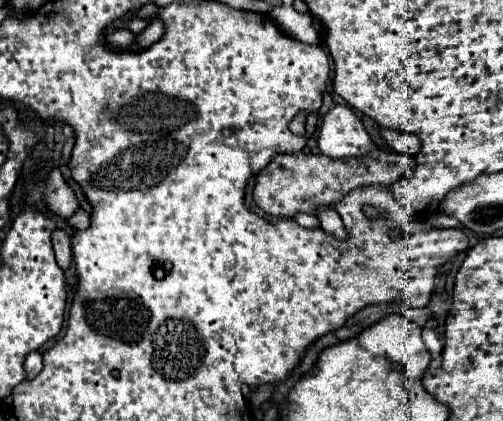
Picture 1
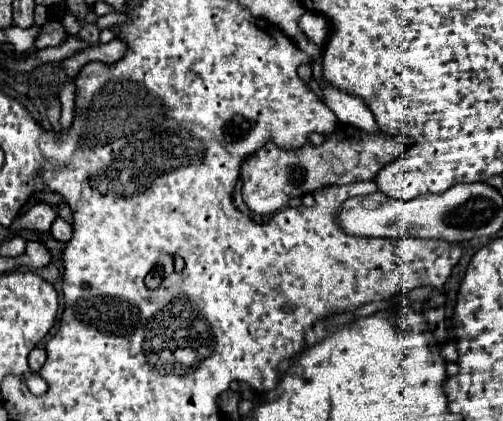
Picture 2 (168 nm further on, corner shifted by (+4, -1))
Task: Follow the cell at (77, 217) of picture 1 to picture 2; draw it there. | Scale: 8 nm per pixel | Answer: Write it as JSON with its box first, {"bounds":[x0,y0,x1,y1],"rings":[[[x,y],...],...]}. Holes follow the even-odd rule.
{"bounds":[50,218,72,242],"rings":[[[56,218],[54,224],[52,224],[52,230],[50,230],[52,238],[54,240],[60,240],[60,242],[68,242],[72,238],[72,226],[68,222],[64,222],[62,218]]]}

